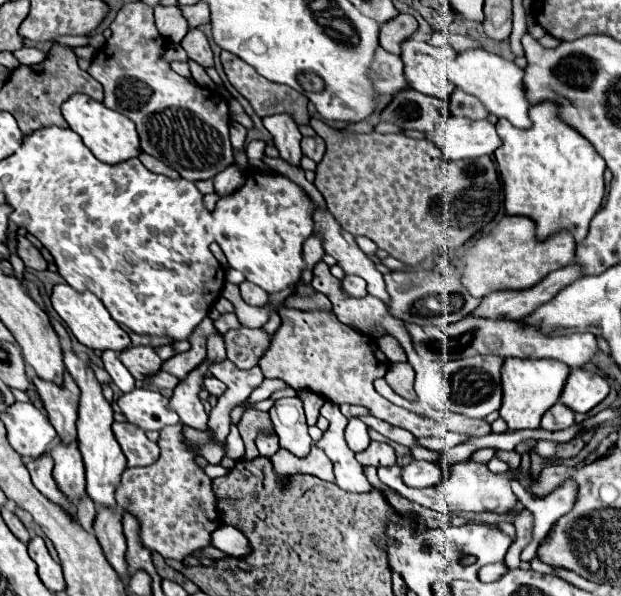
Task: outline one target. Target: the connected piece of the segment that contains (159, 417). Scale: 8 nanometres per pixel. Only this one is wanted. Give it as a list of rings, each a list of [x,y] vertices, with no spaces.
[[[136,387],[118,399],[118,407],[130,423],[142,431],[160,431],[180,423],[180,417],[168,409],[168,399],[148,387]]]

